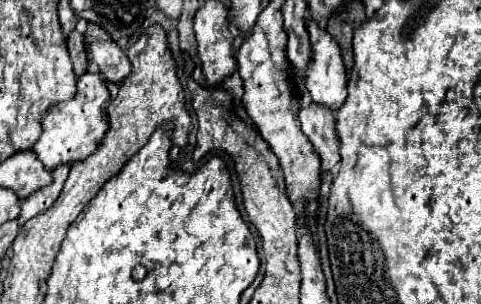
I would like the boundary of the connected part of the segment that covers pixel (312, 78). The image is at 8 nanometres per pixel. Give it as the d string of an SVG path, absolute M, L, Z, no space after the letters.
M311 17L305 19L305 27L311 35L313 61L307 69L307 91L315 103L337 111L347 97L347 69L337 41L323 27L315 27Z

